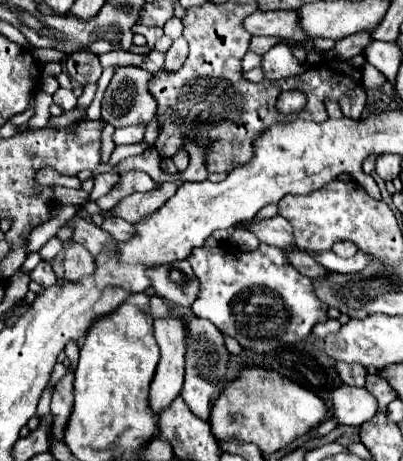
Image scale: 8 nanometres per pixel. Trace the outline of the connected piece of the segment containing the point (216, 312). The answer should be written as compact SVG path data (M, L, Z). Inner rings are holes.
M207 238L201 248L193 248L187 260L201 280L201 294L193 302L193 314L211 320L223 334L235 338L245 350L267 354L283 344L299 344L309 336L315 324L327 320L327 304L315 296L311 280L301 276L279 248L259 244L253 252L241 252L233 246L223 246L215 238Z

